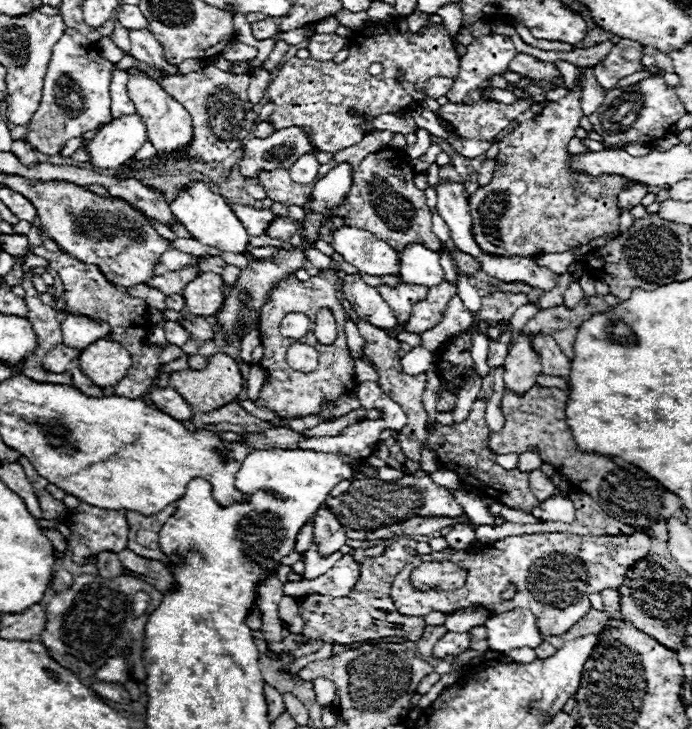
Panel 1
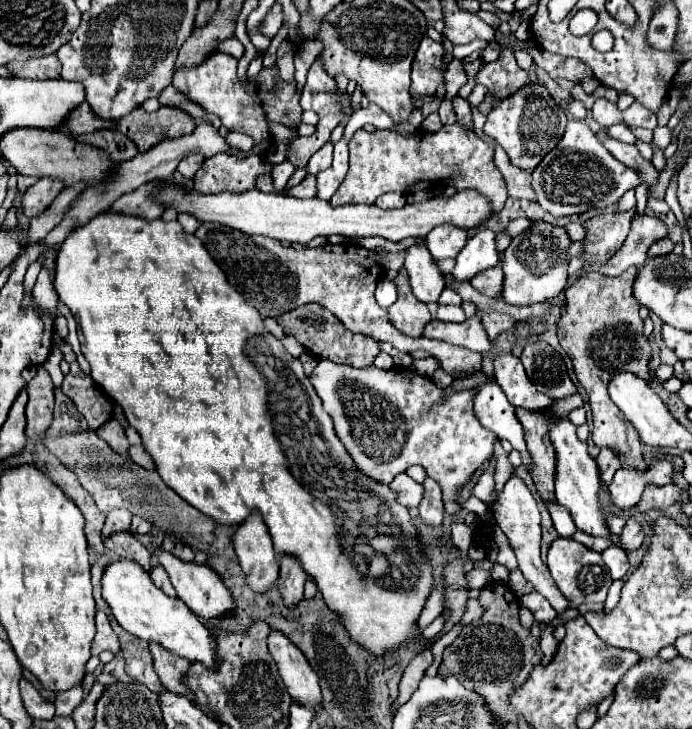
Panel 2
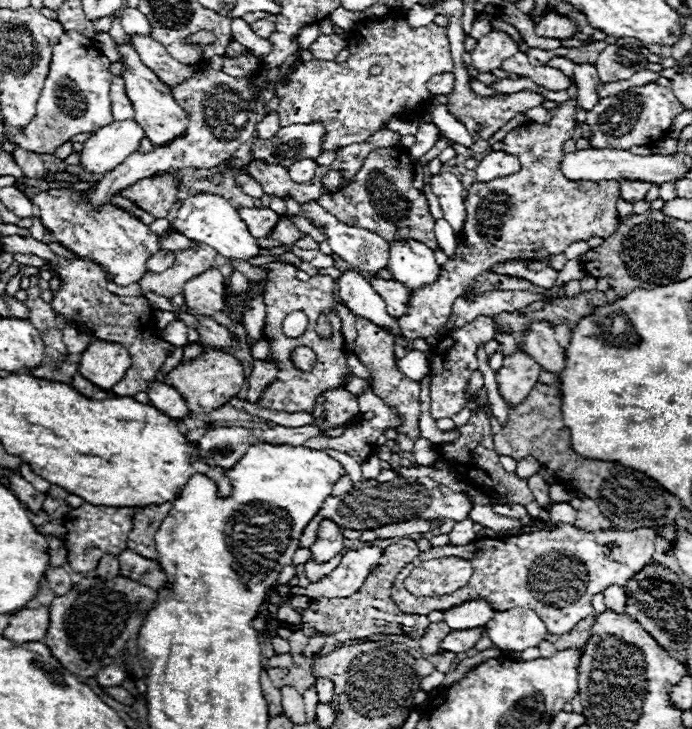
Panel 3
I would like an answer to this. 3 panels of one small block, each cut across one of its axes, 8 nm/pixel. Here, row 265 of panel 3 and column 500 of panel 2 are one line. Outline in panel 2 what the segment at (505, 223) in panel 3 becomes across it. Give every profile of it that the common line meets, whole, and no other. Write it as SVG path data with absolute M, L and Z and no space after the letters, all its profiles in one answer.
M496 446L496 494L502 492L502 486L506 484L506 478L512 476L512 464L508 460L508 454L502 450L502 446Z

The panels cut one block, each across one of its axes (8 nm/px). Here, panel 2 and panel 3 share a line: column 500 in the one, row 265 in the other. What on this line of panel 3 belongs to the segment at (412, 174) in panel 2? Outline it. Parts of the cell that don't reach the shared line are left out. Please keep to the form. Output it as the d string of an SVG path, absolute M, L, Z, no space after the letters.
M198 244L194 250L176 250L174 254L176 254L176 264L166 272L162 274L146 272L146 276L138 282L142 290L156 292L166 298L182 294L184 284L196 274L208 270L216 258L216 252L204 244Z

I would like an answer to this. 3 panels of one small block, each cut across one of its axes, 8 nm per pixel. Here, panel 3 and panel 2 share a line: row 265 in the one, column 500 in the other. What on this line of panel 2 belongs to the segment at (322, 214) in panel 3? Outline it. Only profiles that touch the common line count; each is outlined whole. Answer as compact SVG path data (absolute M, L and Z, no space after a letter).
M498 352L494 358L494 378L514 406L528 410L544 410L550 406L550 398L536 390L530 378L524 372L524 366L518 356L512 352Z

